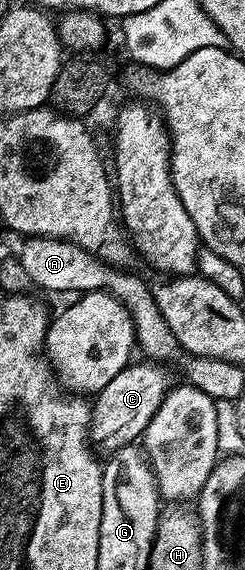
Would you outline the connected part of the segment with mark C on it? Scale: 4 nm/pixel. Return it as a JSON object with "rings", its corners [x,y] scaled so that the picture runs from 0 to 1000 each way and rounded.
{"rings":[[[616,635],[580,637],[522,639],[478,663],[461,663],[461,670],[445,670],[445,677],[416,681],[384,696],[363,772],[408,795],[449,796],[514,779],[551,779],[600,753],[624,726],[641,726],[641,712],[657,712],[682,696],[690,672],[657,649],[665,646]]]}

